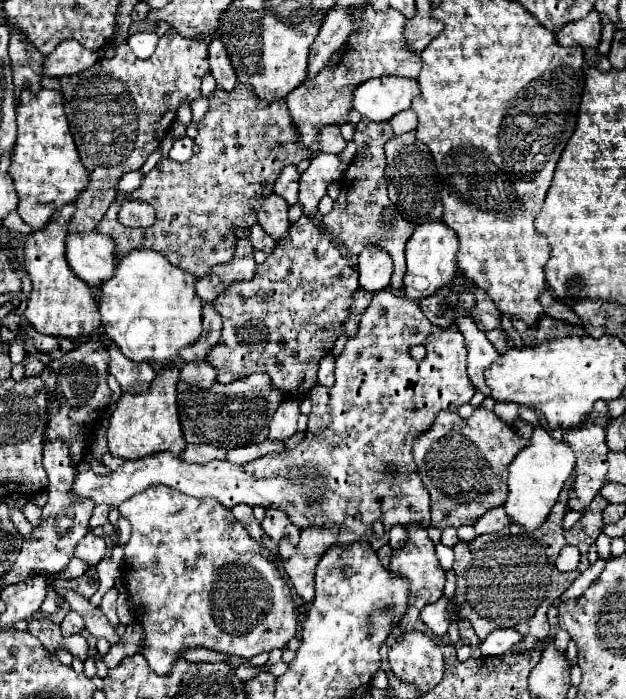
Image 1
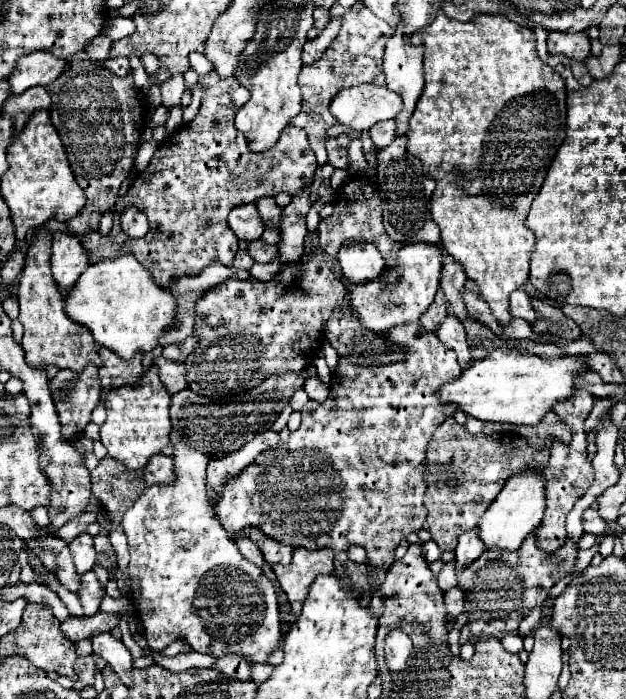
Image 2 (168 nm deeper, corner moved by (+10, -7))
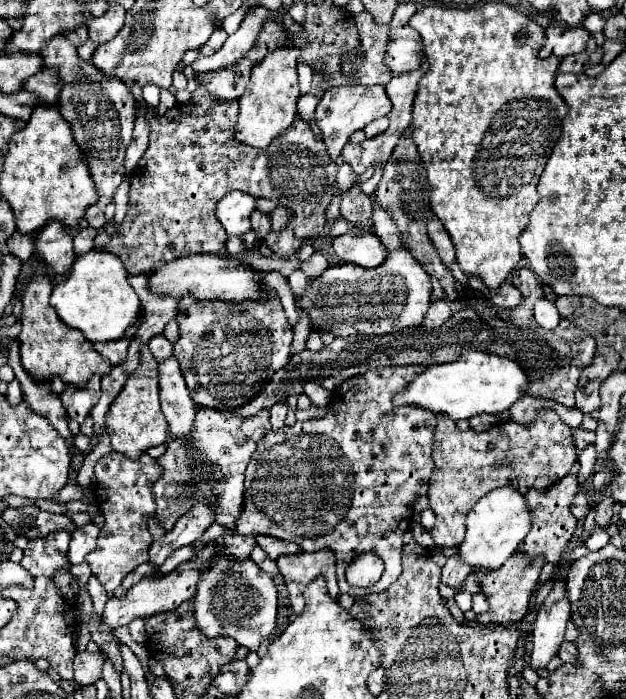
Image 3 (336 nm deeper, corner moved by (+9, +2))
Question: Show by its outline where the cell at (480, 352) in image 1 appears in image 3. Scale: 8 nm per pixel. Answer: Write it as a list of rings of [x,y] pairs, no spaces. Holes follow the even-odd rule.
[[[437,300],[437,302],[433,302],[433,304],[431,304],[429,312],[425,314],[423,326],[425,326],[425,328],[431,328],[431,330],[435,330],[435,328],[443,326],[443,324],[451,318],[451,314],[453,314],[453,312],[451,312],[451,308],[449,308],[447,300]]]

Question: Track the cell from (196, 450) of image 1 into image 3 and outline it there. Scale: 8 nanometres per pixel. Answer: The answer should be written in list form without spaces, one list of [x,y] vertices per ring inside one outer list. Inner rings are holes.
[[[109,452],[95,464],[95,494],[105,516],[105,526],[99,534],[95,552],[87,556],[87,562],[107,592],[113,592],[131,570],[147,562],[151,536],[145,528],[145,520],[155,514],[153,484],[161,474],[161,464],[157,464],[147,452],[143,452],[139,460],[129,460],[119,452]]]

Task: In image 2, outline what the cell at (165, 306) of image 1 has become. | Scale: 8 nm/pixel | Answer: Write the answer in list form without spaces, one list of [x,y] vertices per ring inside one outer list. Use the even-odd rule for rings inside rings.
[[[132,255],[92,263],[70,289],[64,307],[74,323],[90,329],[96,345],[112,349],[122,359],[132,359],[138,351],[152,351],[158,337],[176,321],[176,299],[158,287]]]

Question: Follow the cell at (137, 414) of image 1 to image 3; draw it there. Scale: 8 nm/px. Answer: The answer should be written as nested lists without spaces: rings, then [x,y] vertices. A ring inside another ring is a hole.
[[[141,346],[141,362],[139,368],[127,378],[123,392],[111,404],[105,420],[105,430],[111,436],[111,446],[115,452],[125,456],[141,456],[147,448],[163,444],[167,440],[167,420],[159,406],[159,362],[151,354],[147,346]]]

